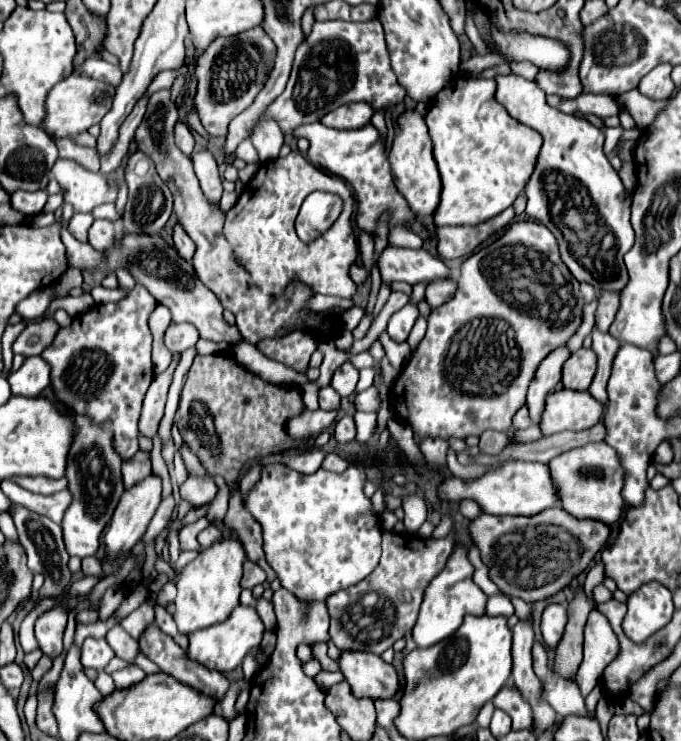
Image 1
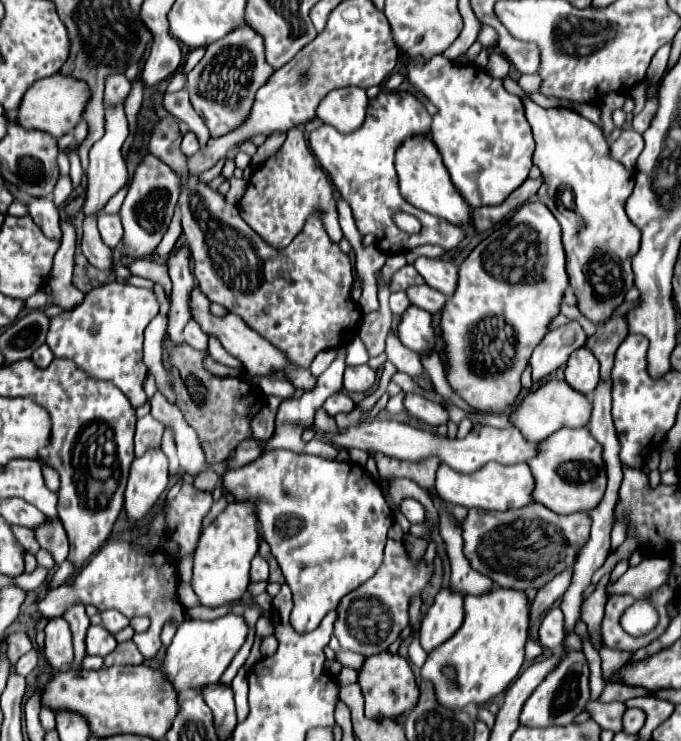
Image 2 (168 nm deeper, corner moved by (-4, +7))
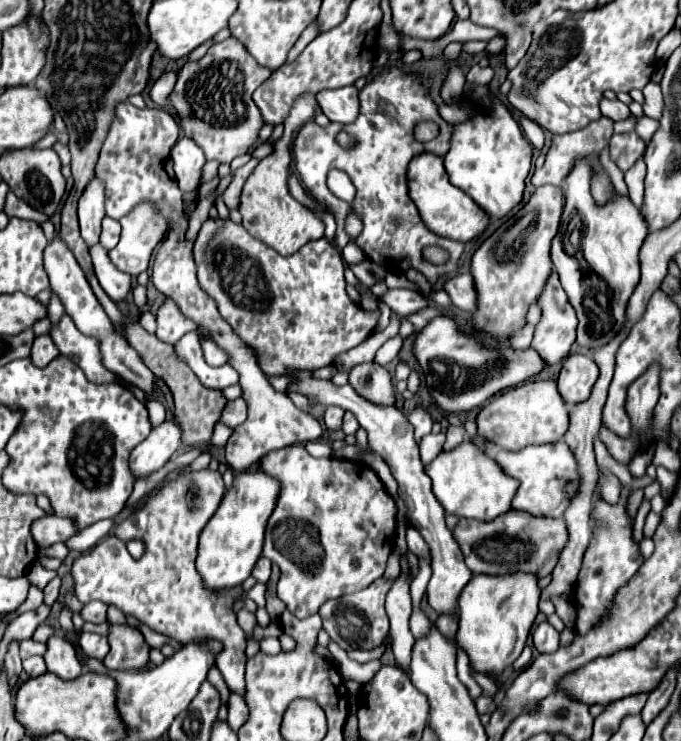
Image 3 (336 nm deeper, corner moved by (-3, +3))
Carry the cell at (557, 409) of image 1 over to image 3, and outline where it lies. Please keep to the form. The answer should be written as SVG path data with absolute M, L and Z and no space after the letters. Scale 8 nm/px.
M530 381L502 393L496 401L484 405L476 417L478 433L490 437L496 445L520 451L528 445L554 443L564 437L570 427L570 409L556 389L556 381Z

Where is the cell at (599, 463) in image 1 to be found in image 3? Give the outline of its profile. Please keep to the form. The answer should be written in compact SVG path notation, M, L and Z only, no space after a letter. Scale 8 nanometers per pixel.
M564 441L528 445L522 451L500 451L496 461L506 473L520 481L518 493L514 497L514 509L518 511L526 511L538 517L562 517L580 489L578 461Z

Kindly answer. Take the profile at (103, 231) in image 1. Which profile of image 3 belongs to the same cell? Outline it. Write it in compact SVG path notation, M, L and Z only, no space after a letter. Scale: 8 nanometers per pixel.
M104 217L102 221L102 233L100 233L100 245L106 249L114 249L120 241L120 223L112 217Z

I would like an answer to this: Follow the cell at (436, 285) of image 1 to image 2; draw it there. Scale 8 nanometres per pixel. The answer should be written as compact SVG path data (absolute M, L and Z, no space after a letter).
M429 285L409 287L405 293L407 293L411 305L415 305L415 307L419 307L419 309L425 309L425 311L429 311L429 313L437 313L437 311L445 305L445 301L447 301L447 297L445 297L443 293L435 291L435 289L429 287Z

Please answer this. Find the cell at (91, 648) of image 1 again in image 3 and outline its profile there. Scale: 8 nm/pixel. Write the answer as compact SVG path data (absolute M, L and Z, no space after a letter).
M80 633L80 647L88 657L94 657L94 659L100 659L100 661L110 651L108 639L102 637L102 635L96 635L96 633Z

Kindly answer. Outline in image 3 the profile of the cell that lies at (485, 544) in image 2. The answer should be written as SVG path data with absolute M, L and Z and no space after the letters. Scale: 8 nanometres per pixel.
M512 509L494 521L460 519L454 529L454 539L466 557L466 565L474 575L510 575L510 573L532 573L546 577L558 563L562 549L568 543L568 531L564 519L534 517L530 513Z

